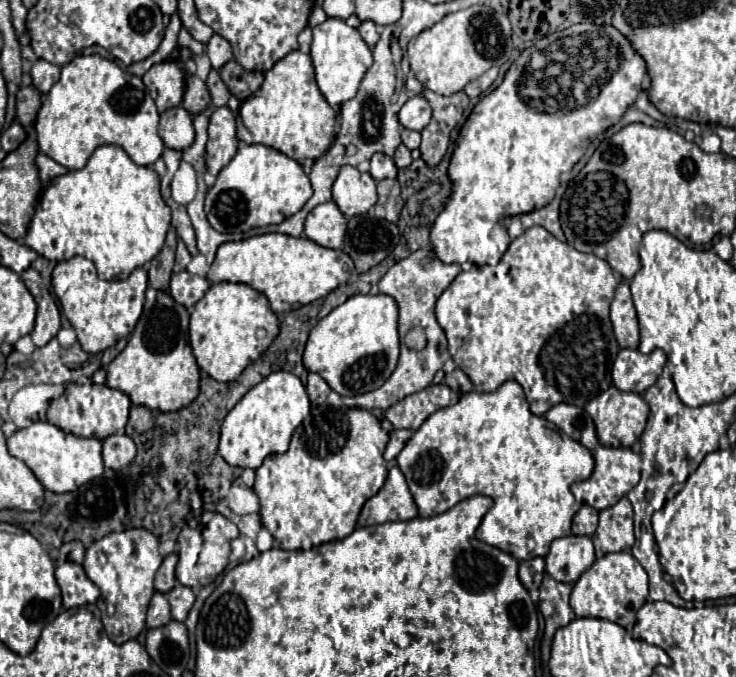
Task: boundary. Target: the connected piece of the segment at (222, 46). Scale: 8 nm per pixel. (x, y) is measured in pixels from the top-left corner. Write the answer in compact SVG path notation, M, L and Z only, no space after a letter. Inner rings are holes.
M213 35L207 43L207 55L211 59L211 65L213 69L221 69L227 61L233 59L233 49L231 49L231 43L221 37L221 35Z

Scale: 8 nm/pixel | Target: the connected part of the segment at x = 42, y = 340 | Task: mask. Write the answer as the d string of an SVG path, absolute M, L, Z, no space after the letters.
M29 267L27 271L21 273L21 279L25 281L29 293L33 295L35 303L37 303L37 317L35 317L35 329L31 333L31 339L37 347L47 345L59 331L61 327L61 317L59 317L59 309L57 303L53 301L51 293L47 291L47 287L43 285L41 275Z

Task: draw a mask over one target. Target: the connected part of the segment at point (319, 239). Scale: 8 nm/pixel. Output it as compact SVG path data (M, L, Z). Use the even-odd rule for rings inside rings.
M329 201L317 205L305 221L305 235L317 245L339 249L347 231L347 217L341 215L339 207Z

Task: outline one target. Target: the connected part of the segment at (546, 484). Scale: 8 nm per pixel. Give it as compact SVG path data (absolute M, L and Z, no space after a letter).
M505 381L493 393L469 391L455 405L429 415L409 443L405 443L401 455L397 455L397 465L409 483L421 517L445 513L447 505L457 505L469 495L489 495L493 507L481 521L479 539L501 551L509 551L515 559L533 559L535 555L545 557L553 539L571 535L571 519L581 505L569 487L575 481L585 481L593 473L593 453L545 417L533 415L523 387L517 381Z

